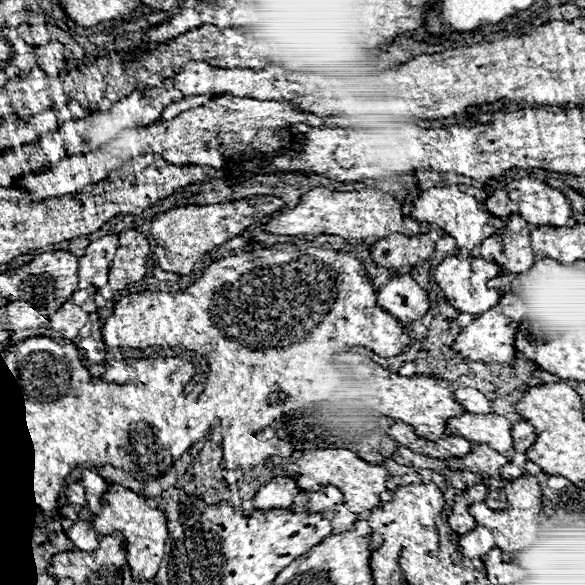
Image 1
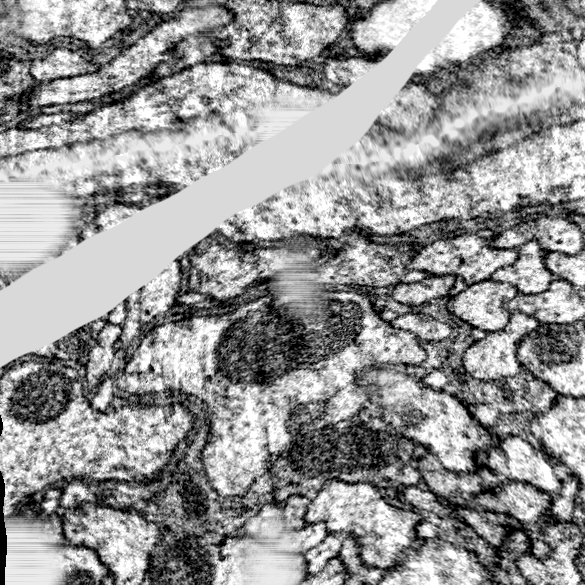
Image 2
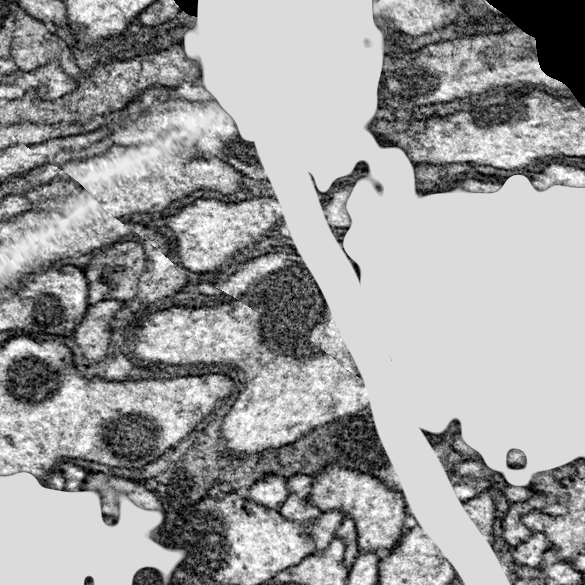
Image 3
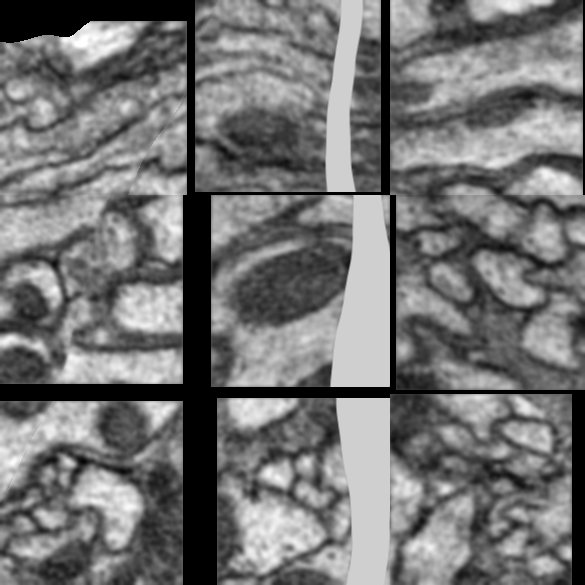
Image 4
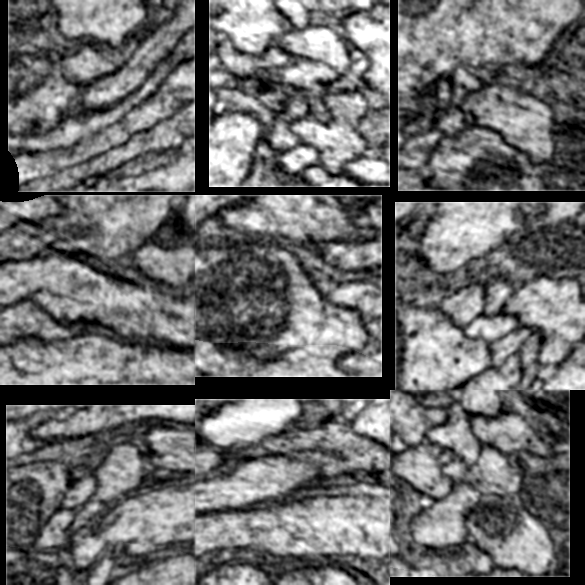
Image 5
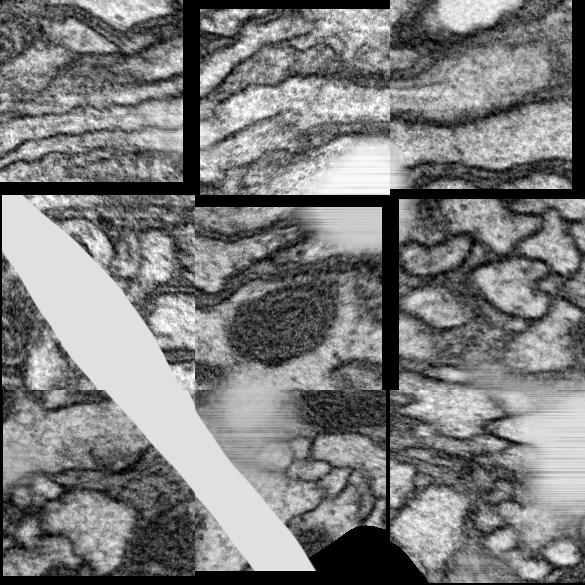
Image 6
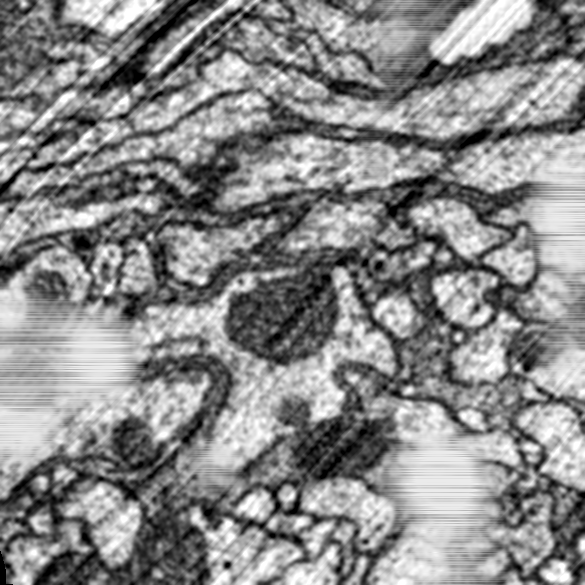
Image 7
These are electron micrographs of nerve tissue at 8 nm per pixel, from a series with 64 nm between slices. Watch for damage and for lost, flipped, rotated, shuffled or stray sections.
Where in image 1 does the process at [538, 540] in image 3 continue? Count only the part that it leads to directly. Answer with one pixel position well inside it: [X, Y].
[474, 545]

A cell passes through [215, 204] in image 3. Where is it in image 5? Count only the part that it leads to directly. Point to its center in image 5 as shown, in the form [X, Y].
[189, 451]

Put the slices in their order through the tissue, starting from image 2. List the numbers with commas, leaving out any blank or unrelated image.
2, 5, 6, 7, 1, 4, 3

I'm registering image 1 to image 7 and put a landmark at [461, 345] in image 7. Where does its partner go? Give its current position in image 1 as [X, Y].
[463, 327]

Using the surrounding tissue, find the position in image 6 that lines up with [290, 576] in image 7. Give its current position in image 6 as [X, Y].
[318, 508]

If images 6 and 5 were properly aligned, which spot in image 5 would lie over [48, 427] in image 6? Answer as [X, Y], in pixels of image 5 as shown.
[474, 15]

